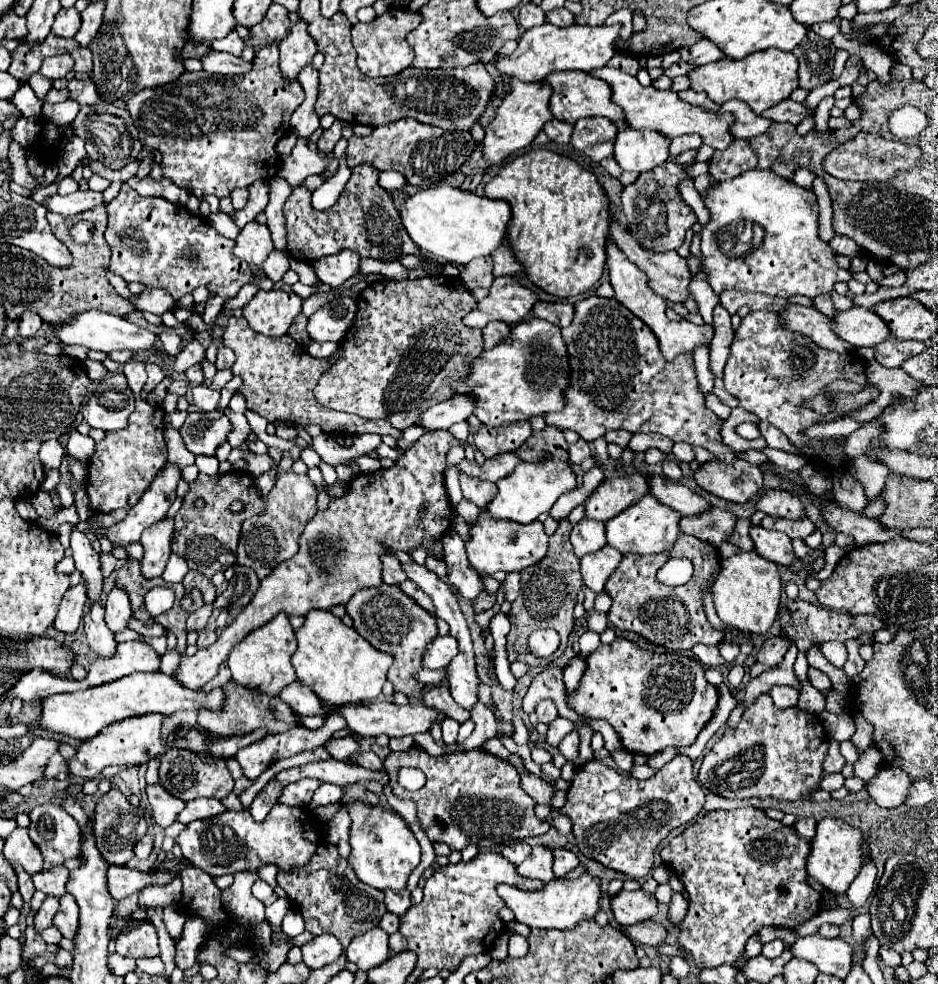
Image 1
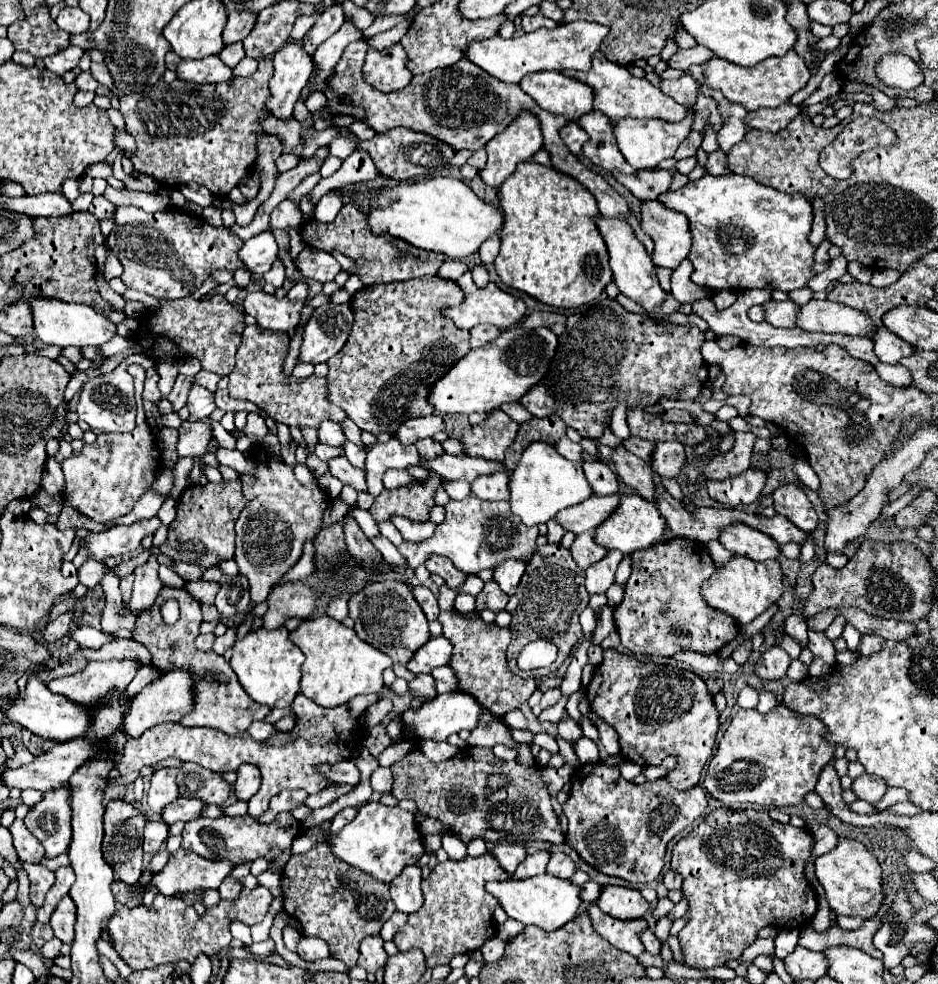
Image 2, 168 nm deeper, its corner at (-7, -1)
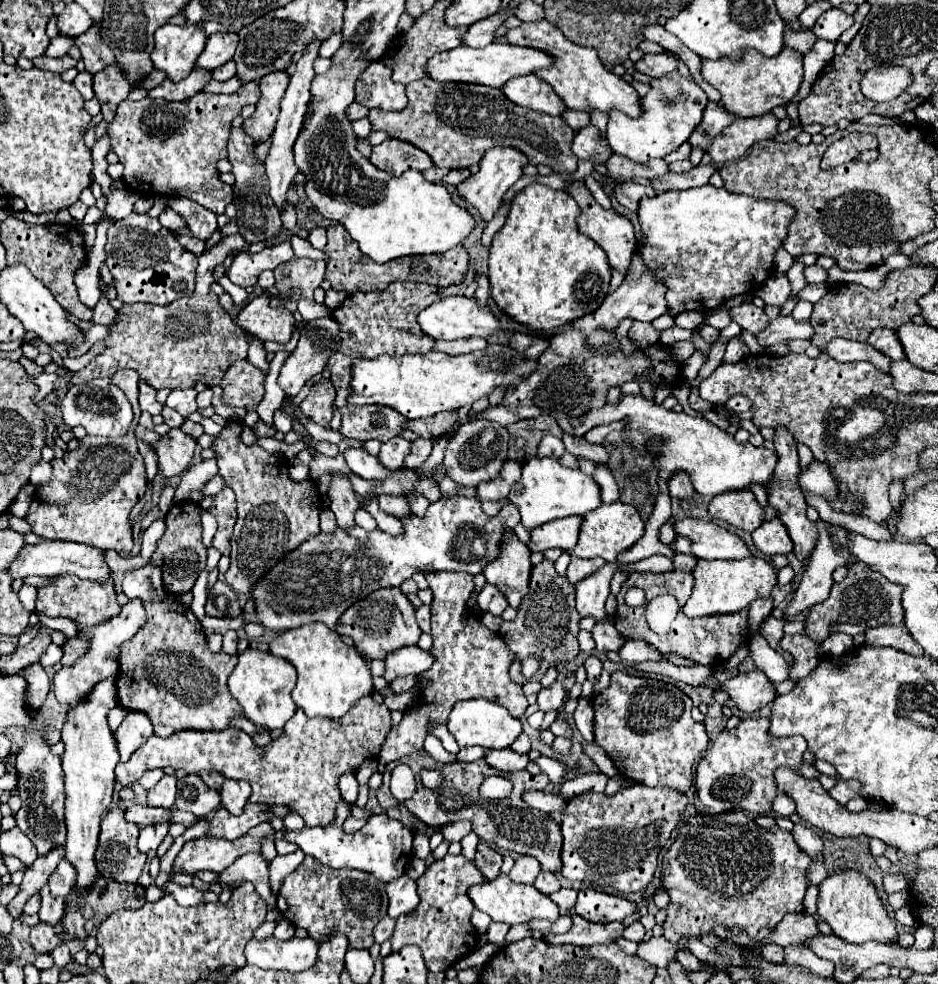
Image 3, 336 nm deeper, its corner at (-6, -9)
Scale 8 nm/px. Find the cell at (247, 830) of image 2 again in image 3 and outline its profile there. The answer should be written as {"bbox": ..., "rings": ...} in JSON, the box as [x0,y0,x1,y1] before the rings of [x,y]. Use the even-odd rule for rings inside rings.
{"bbox":[172,823,274,875],"rings":[[[260,823],[248,831],[246,837],[238,837],[236,841],[208,837],[186,841],[174,859],[172,871],[186,875],[196,875],[200,871],[224,871],[244,853],[260,853],[260,839],[270,835],[274,835],[270,823]]]}

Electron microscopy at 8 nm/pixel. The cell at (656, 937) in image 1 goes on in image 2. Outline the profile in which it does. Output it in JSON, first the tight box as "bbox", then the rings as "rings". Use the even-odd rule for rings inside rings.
{"bbox":[589,903,647,957],"rings":[[[595,903],[589,905],[589,915],[593,921],[595,931],[605,937],[613,947],[627,951],[635,957],[639,957],[645,947],[641,941],[641,933],[647,929],[647,921],[645,919],[633,919],[633,921],[621,921],[615,917],[609,917],[607,913],[601,913],[601,909],[597,909]]]}

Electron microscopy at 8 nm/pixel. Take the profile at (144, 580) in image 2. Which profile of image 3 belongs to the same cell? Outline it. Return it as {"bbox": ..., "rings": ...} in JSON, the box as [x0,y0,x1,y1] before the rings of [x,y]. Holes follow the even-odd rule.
{"bbox":[52,601,146,711],"rings":[[[130,601],[128,605],[122,607],[118,617],[112,617],[112,619],[96,625],[96,629],[92,631],[92,635],[88,639],[88,651],[82,657],[78,657],[74,665],[70,665],[68,669],[56,671],[52,687],[54,687],[54,695],[56,695],[58,703],[64,705],[66,711],[72,709],[72,705],[76,705],[76,701],[80,701],[80,697],[84,697],[84,693],[90,693],[92,685],[104,681],[104,677],[112,677],[118,673],[116,657],[120,653],[120,645],[136,635],[136,631],[144,625],[144,617],[146,617],[146,611],[142,609],[142,603]]]}

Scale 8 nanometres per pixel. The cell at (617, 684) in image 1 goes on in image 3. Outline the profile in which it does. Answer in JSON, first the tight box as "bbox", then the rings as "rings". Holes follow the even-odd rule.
{"bbox":[592,671,708,793],"rings":[[[616,671],[612,673],[610,687],[604,693],[592,697],[592,707],[594,707],[594,743],[606,751],[606,755],[614,761],[622,777],[648,787],[670,787],[680,793],[690,791],[698,755],[708,747],[708,735],[704,723],[692,721],[690,717],[692,699],[686,693],[682,693],[670,683],[634,677],[628,675],[626,671]]]}

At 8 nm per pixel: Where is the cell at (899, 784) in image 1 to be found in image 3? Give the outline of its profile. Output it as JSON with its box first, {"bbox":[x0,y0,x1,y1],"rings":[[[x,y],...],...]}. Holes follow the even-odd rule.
{"bbox":[828,781,860,805],"rings":[[[836,781],[836,785],[828,791],[828,795],[838,801],[840,805],[846,805],[850,799],[858,797],[858,791],[860,791],[860,783],[858,781]]]}

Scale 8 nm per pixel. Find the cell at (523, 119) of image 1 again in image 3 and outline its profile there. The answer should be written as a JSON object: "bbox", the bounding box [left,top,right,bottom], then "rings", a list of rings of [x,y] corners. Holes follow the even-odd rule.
{"bbox":[456,147,528,221],"rings":[[[496,147],[490,149],[482,161],[480,161],[480,171],[476,175],[470,175],[466,181],[462,181],[456,189],[458,195],[470,205],[474,207],[480,217],[484,221],[490,221],[494,217],[494,213],[498,211],[498,207],[502,205],[502,197],[504,193],[522,177],[522,167],[528,165],[528,159],[524,153],[520,153],[518,149],[504,149],[504,147]]]}

